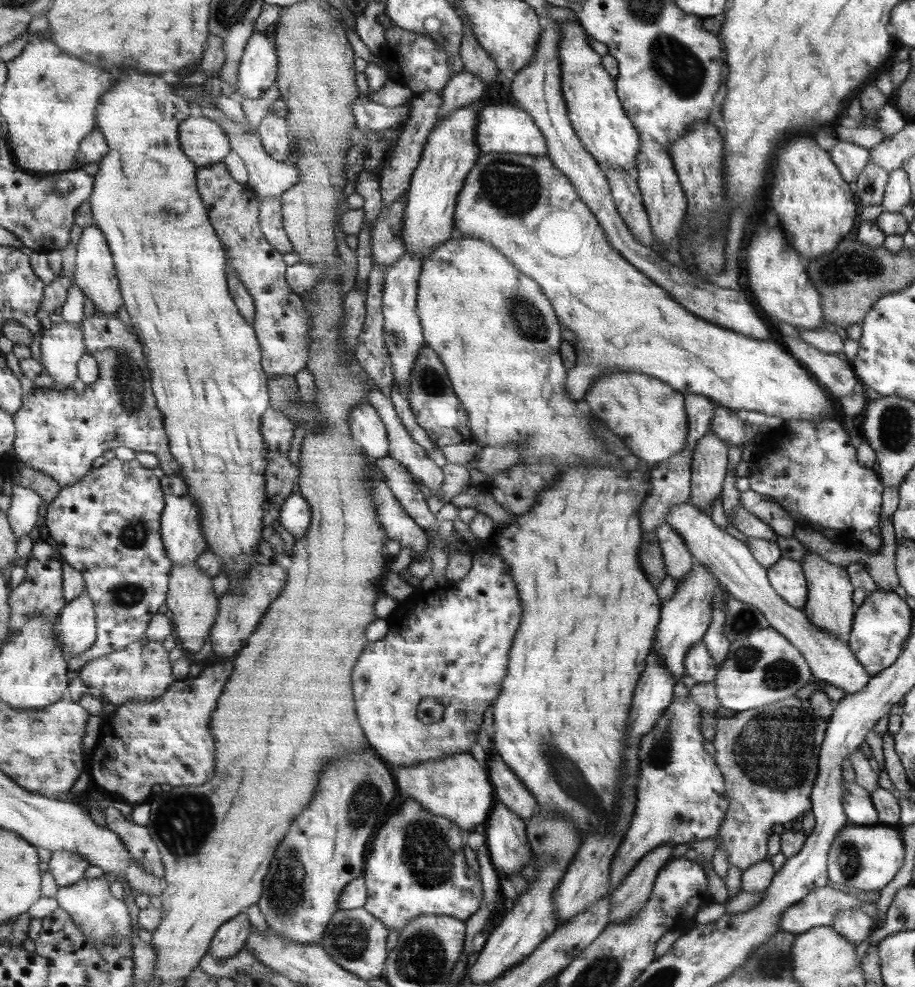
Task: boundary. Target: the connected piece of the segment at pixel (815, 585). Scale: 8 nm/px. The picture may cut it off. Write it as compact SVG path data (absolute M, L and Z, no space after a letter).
M805 548L802 556L803 573L808 587L808 598L802 611L816 628L847 642L852 632L853 602L851 602L851 590L847 572L842 566L835 566L821 558L818 554Z

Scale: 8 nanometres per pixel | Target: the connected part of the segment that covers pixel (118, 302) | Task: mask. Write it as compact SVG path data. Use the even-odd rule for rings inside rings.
M97 224L84 228L81 244L77 247L75 268L74 278L76 283L93 302L95 309L104 312L104 314L117 314L121 310L121 306L124 305L120 277L116 271L112 249L105 238L105 233Z

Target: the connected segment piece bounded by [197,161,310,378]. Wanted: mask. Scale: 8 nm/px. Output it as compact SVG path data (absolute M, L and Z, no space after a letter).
M223 161L198 167L197 178L212 225L227 246L229 265L237 269L241 280L255 299L254 327L264 353L262 364L265 373L269 378L299 374L309 364L310 316L308 308L296 299L292 285L288 283L288 266L283 253L268 240L261 228L262 200L251 186L233 180Z

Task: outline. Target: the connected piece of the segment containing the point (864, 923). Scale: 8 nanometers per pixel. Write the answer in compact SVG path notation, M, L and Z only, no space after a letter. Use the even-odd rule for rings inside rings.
M839 911L830 926L854 946L865 940L873 929L873 922L867 915L859 911Z

